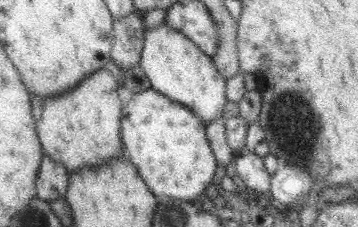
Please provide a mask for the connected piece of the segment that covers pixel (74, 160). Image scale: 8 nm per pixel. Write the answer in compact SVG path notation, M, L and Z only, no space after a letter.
M104 69L79 81L69 91L51 97L30 95L31 114L42 153L63 164L67 172L103 165L124 154L120 140L119 82Z

